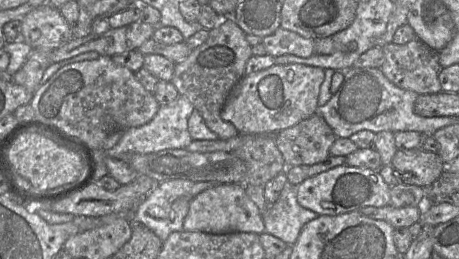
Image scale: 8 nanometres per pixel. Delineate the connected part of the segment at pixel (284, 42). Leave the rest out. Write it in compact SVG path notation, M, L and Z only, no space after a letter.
M280 27L272 35L264 37L262 44L272 57L289 54L309 58L315 54L314 40Z

